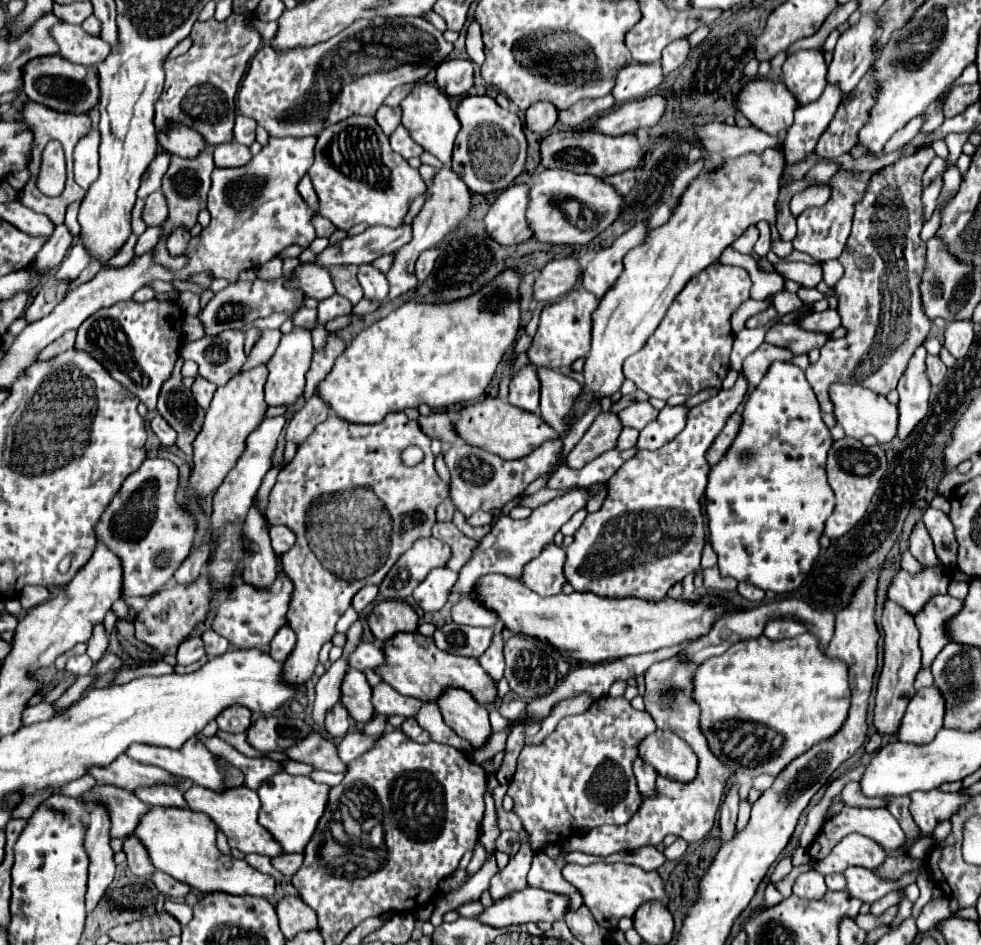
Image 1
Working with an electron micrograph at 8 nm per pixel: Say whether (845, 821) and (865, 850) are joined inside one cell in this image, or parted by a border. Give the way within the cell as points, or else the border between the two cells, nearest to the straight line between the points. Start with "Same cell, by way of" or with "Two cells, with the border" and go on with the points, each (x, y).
Two cells, with the border (823, 859), (831, 853), (835, 845), (838, 845), (845, 837), (855, 833), (868, 837), (868, 840), (875, 841), (876, 844), (881, 845), (889, 853)

